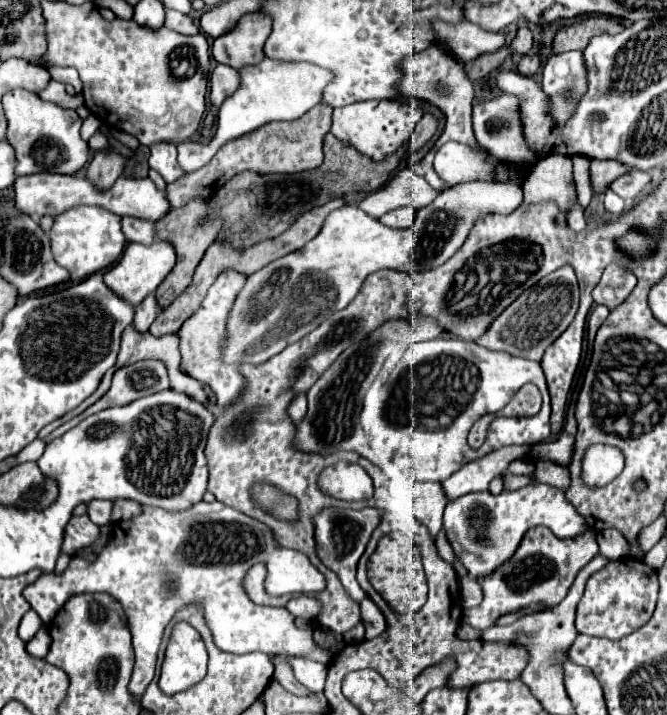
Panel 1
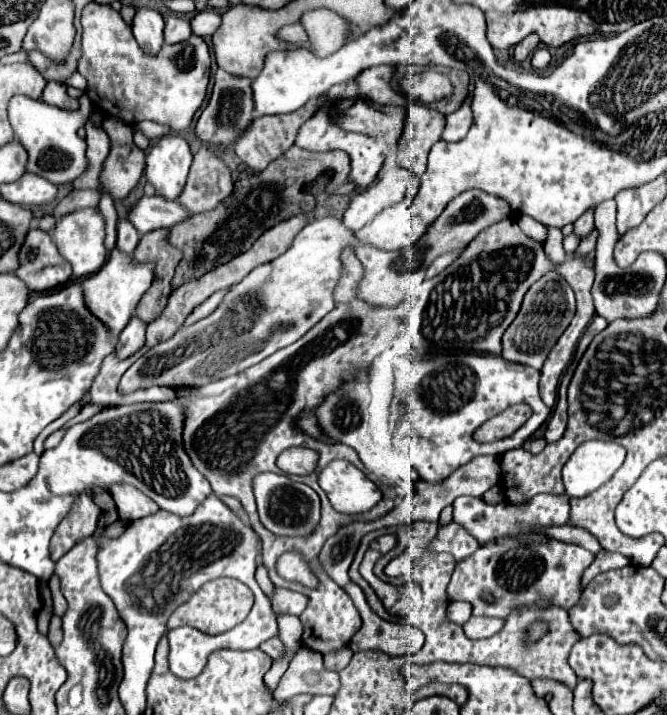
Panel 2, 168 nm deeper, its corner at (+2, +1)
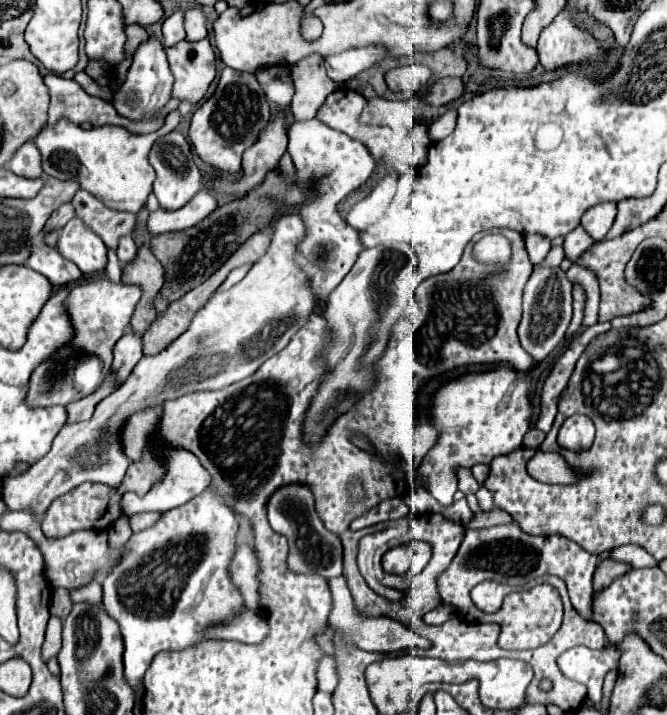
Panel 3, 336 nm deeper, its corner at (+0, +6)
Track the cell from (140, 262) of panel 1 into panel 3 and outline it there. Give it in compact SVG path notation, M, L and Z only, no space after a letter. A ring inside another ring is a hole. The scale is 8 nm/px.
M104 275L76 283L64 301L74 337L34 369L28 383L26 403L30 407L68 405L94 393L106 373L110 373L112 347L126 333L138 299L138 287L114 285ZM82 349L86 353L82 353Z

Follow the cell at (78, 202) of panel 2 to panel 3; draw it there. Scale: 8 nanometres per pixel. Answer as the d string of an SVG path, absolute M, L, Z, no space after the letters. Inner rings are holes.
M70 203L62 205L60 209L56 209L56 211L52 213L52 217L48 219L48 223L46 223L46 227L44 227L42 233L50 233L50 231L56 231L56 229L62 229L72 217L74 217L72 205L70 205Z

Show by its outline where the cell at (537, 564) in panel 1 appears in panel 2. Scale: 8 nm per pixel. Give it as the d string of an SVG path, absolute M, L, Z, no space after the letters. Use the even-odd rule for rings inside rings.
M532 532L524 536L506 536L500 544L488 544L478 548L472 556L456 564L452 574L448 596L450 600L466 600L472 604L472 616L506 618L514 608L524 606L558 606L570 610L582 590L580 576L592 564L594 554L576 546L554 540L546 534ZM482 594L490 594L492 602L482 600Z

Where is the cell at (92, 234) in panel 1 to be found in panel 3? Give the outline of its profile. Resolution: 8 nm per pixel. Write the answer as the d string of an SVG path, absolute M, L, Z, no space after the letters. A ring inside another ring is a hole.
M72 219L60 231L58 251L64 259L76 263L84 275L94 275L106 267L106 245L80 219Z

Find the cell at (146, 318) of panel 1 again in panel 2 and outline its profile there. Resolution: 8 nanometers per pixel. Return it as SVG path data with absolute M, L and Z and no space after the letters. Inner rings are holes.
M132 316L126 328L118 336L116 354L120 358L128 358L134 352L138 352L144 346L144 332L146 332L146 324L138 316Z

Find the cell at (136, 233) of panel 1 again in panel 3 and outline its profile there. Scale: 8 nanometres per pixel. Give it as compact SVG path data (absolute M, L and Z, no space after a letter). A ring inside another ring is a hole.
M126 237L126 239L120 239L120 245L118 245L118 259L124 263L124 265L128 265L128 263L132 263L132 259L136 257L136 243L134 243L134 239L132 237Z

